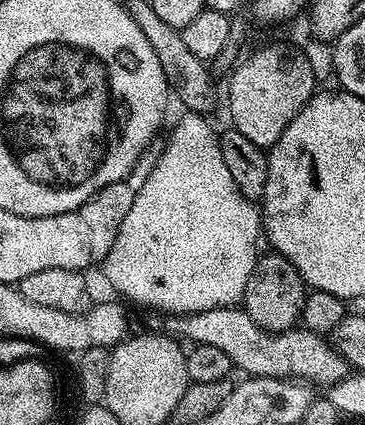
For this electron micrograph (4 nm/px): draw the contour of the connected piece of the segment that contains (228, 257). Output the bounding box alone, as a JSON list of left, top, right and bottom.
[103,113,263,317]

